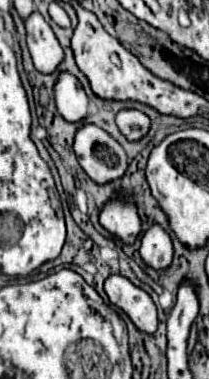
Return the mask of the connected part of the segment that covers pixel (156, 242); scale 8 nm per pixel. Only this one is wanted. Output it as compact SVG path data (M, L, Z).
M152 225L144 233L140 257L148 267L156 271L162 271L172 263L172 241L170 235L160 225Z

